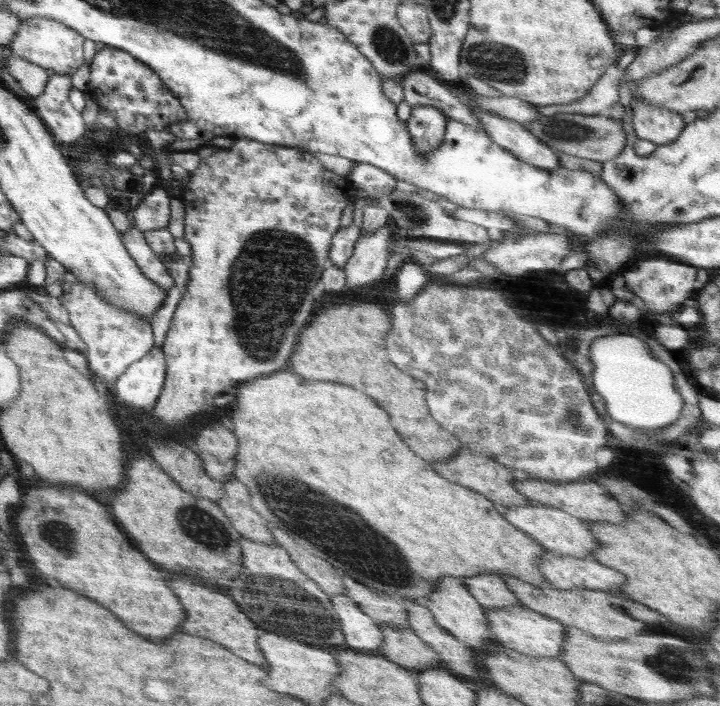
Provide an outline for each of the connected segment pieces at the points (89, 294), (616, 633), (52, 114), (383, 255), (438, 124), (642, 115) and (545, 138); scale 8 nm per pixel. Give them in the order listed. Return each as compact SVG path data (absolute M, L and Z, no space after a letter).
M76 281L72 286L66 286L60 302L68 311L73 328L88 348L83 352L88 368L103 389L111 387L128 366L151 352L154 346L151 322L140 320L134 312L128 312L120 306L112 306L100 298L96 290L90 290L82 282Z
M502 576L502 579L512 589L514 595L520 599L524 607L553 618L565 626L584 630L586 633L608 640L608 642L642 635L642 630L646 628L644 621L629 616L622 607L610 602L608 593L600 592L600 590L560 590L553 587L534 586L508 576Z
M56 73L48 78L42 94L30 102L36 106L36 114L40 114L40 118L52 126L51 132L56 142L60 142L64 148L82 138L86 132L82 113L68 100L72 87L71 75Z
M385 225L356 240L352 256L343 266L346 281L342 290L364 288L383 276L390 258L388 243L392 236L392 230Z
M416 106L412 108L410 117L406 120L412 146L422 152L430 154L442 144L449 118L438 108L432 106Z
M632 100L632 125L638 139L665 145L681 136L686 126L681 114Z
M558 113L552 116L540 115L538 119L532 121L532 124L524 123L522 125L540 142L548 144L558 153L565 152L572 156L602 163L616 158L624 149L627 139L622 120L612 120L608 116Z

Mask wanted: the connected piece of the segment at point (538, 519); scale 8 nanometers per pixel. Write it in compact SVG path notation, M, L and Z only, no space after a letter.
M538 503L529 506L500 508L500 513L516 529L530 535L554 556L568 555L574 556L574 558L584 558L584 556L590 556L594 550L598 550L598 541L592 535L590 525L556 507L543 506Z

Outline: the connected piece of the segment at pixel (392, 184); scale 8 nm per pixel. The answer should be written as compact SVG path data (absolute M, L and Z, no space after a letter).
M356 163L347 178L355 188L362 188L369 197L380 198L396 188L397 178L372 164Z

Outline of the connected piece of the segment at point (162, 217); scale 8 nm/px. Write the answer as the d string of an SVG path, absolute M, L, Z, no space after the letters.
M150 182L147 193L142 196L138 207L129 212L132 224L138 230L150 232L158 228L167 228L170 222L169 191Z

